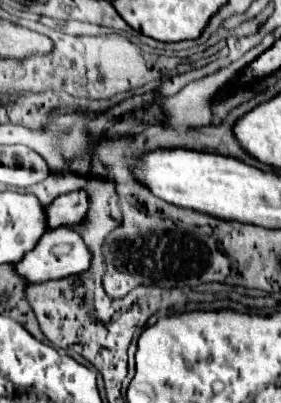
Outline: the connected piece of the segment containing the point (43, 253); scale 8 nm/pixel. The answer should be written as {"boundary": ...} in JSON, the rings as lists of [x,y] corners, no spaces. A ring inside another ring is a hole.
{"boundary":[[[62,226],[62,228],[54,228],[54,230],[48,230],[38,246],[28,252],[22,262],[16,264],[16,270],[20,272],[20,276],[24,276],[28,282],[46,282],[46,280],[58,280],[58,278],[66,278],[66,276],[74,276],[74,274],[82,274],[90,268],[92,264],[92,252],[88,250],[86,242],[82,240],[82,236],[68,228],[68,226]]]}

